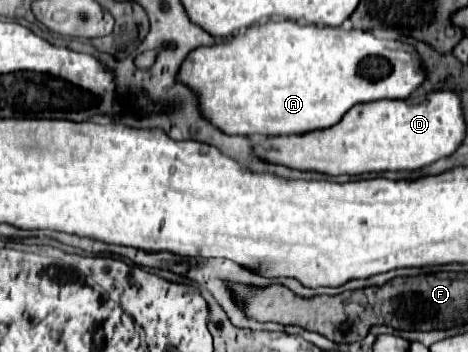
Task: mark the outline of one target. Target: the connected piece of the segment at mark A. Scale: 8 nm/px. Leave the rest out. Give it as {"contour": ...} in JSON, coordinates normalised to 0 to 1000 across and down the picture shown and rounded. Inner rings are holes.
{"contour":[[[626,57],[562,63],[502,97],[485,119],[417,136],[391,170],[378,227],[417,261],[425,318],[438,341],[481,381],[511,386],[600,386],[703,364],[720,352],[750,301],[818,278],[870,278],[908,227],[904,188],[882,131],[848,114],[814,114],[780,85],[741,91],[726,74],[639,68]],[[806,159],[827,176],[806,176]]]}

